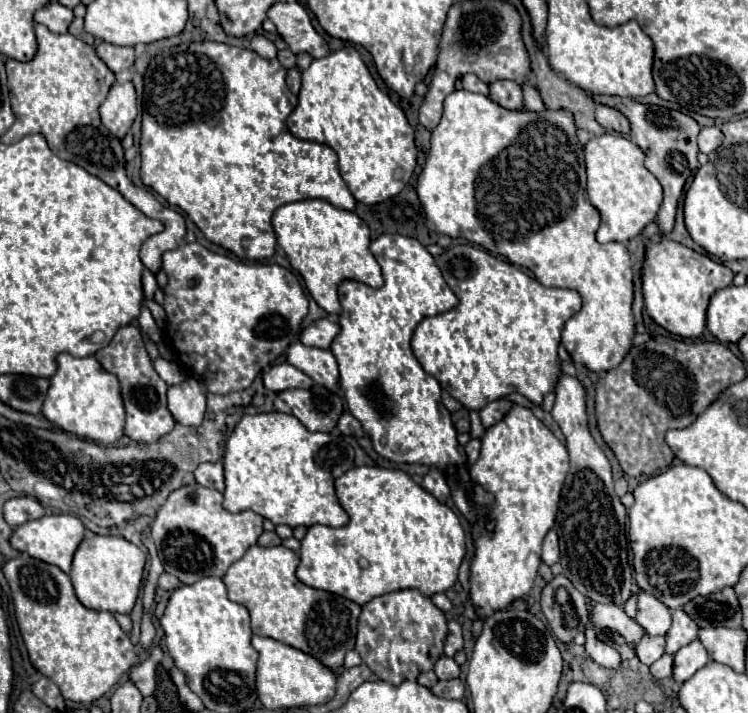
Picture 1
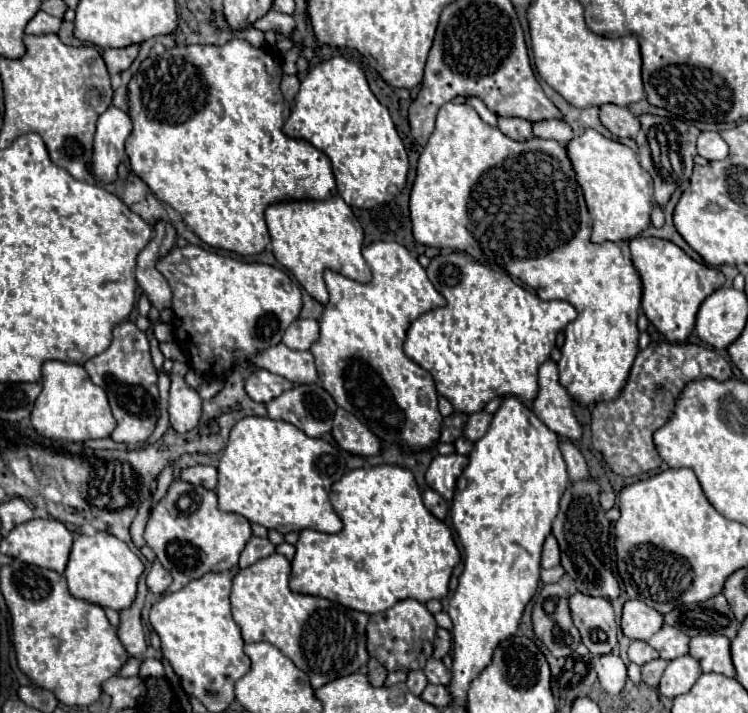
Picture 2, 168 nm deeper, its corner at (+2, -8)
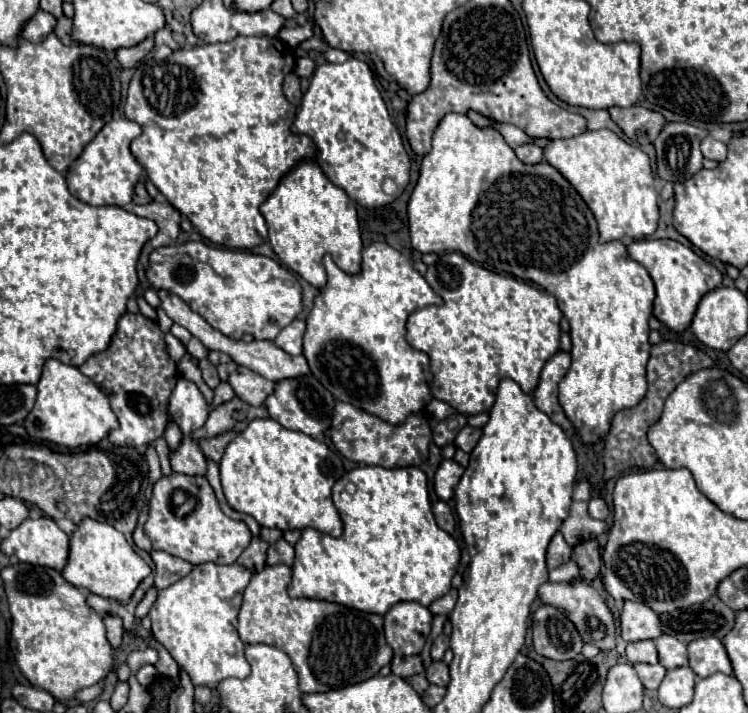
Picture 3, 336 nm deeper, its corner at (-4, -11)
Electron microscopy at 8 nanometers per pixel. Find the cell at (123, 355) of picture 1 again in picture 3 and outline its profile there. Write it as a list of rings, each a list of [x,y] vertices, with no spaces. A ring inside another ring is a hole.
[[[123,314],[109,348],[91,356],[79,370],[107,394],[119,420],[119,430],[109,432],[109,442],[115,446],[143,448],[163,436],[167,426],[167,400],[177,384],[177,368],[167,354],[157,322],[143,314]]]

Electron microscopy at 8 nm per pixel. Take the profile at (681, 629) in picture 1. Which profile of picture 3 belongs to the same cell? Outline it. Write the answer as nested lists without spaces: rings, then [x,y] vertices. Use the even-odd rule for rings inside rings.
[[[659,636],[655,640],[657,644],[657,652],[659,652],[659,662],[671,670],[671,668],[679,668],[679,666],[687,666],[687,644],[675,640],[675,636]]]

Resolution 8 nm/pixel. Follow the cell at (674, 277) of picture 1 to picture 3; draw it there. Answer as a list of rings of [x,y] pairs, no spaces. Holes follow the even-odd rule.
[[[635,240],[627,250],[629,256],[641,266],[645,266],[649,276],[653,278],[657,290],[653,302],[653,314],[673,332],[683,332],[685,328],[689,328],[701,298],[707,292],[721,286],[723,274],[713,264],[705,262],[691,248],[683,246],[677,240]]]

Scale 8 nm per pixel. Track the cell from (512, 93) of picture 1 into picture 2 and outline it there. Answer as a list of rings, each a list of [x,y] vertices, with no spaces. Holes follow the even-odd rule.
[[[499,117],[499,129],[513,141],[527,141],[533,137],[531,123],[517,117]]]

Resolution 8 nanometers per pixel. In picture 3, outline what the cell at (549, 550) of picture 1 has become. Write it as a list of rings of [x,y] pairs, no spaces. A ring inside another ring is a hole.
[[[557,532],[547,548],[547,568],[553,570],[571,560],[571,546],[563,540],[563,534]]]

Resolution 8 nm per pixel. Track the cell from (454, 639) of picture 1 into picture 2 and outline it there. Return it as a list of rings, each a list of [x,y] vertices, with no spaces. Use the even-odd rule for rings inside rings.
[[[437,629],[437,635],[434,640],[434,652],[433,657],[441,659],[443,655],[447,655],[451,649],[451,633],[445,631],[445,629]]]

